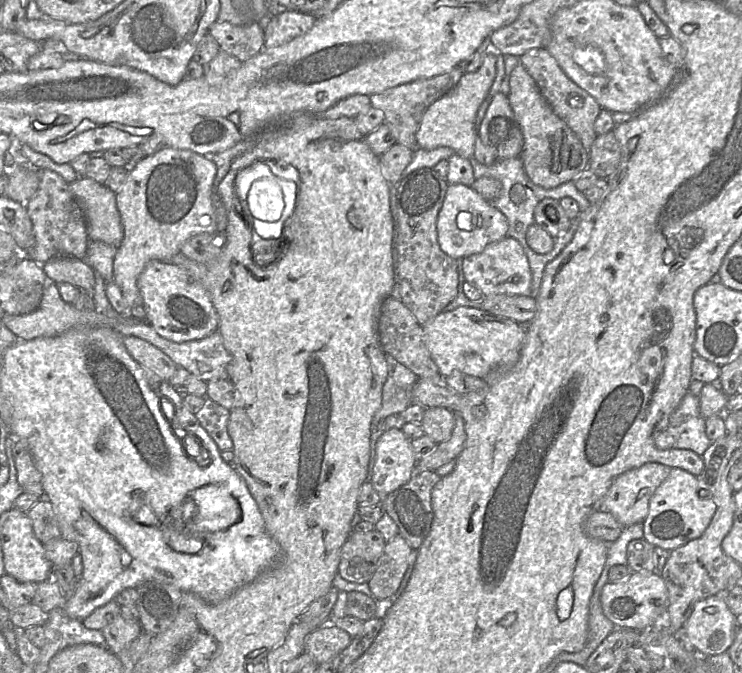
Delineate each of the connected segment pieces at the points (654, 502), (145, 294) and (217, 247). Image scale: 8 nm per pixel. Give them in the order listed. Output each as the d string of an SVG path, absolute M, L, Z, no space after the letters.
M672 468L650 499L649 512L643 521L643 538L654 547L668 551L699 538L710 524L717 508L713 499L699 496L701 489L709 490L701 477L696 477L681 468Z
M150 261L137 279L147 323L161 337L176 343L199 340L218 331L219 317L205 288L168 262Z
M225 232L195 235L183 243L180 249L185 257L198 263L215 260L225 245Z

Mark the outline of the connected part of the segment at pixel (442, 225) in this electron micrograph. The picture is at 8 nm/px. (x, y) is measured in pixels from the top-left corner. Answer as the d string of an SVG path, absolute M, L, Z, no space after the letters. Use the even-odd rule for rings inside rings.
M448 184L442 207L437 216L436 227L437 240L441 250L455 260L480 253L488 244L508 237L508 220L505 215L471 186L464 184ZM462 211L471 214L473 222L471 229L464 230L458 227L457 216Z

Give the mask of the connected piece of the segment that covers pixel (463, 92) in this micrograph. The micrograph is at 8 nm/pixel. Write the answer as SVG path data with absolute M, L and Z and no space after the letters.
M495 51L486 53L477 71L464 74L449 92L427 108L416 132L417 148L432 150L449 147L468 160L474 157L474 143L478 136L475 118L495 79L497 55Z

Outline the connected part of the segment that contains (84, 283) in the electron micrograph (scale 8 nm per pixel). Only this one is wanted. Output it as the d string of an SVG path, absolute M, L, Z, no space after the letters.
M54 258L43 265L43 271L51 282L72 284L88 293L94 289L95 272L84 260Z

